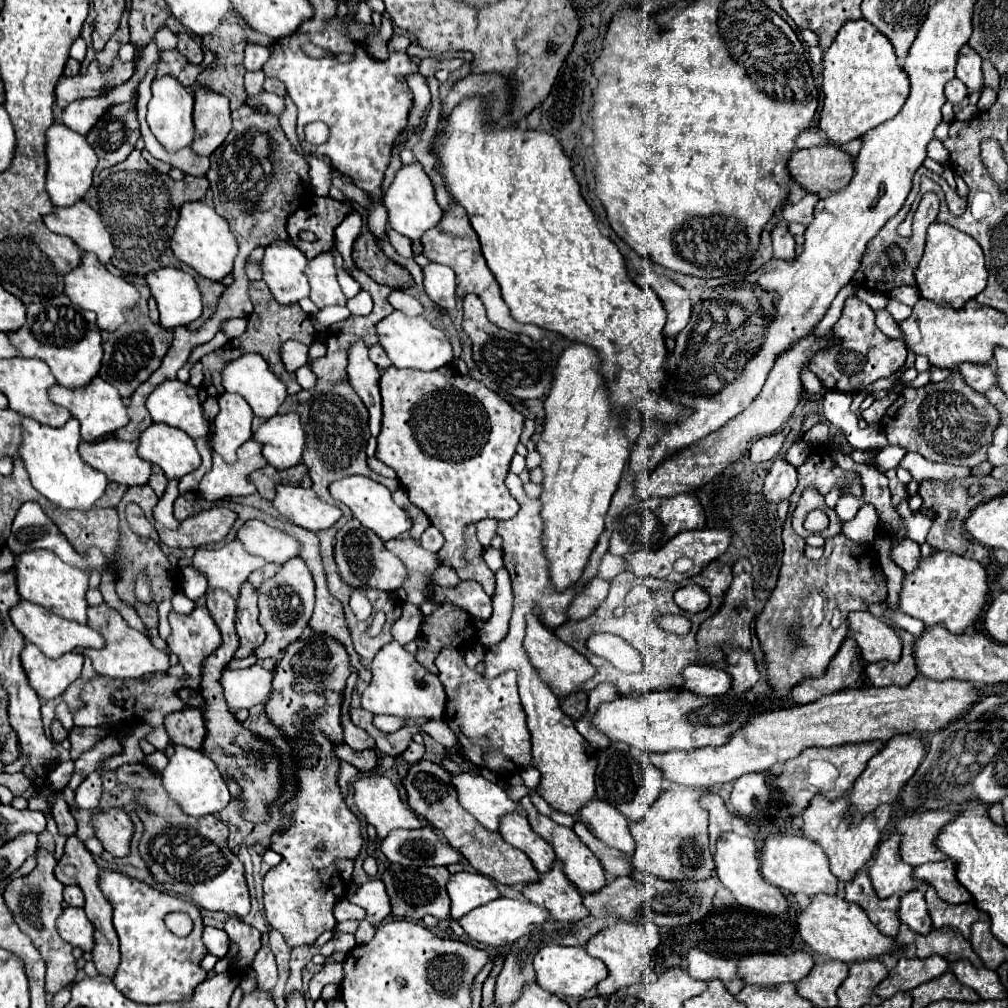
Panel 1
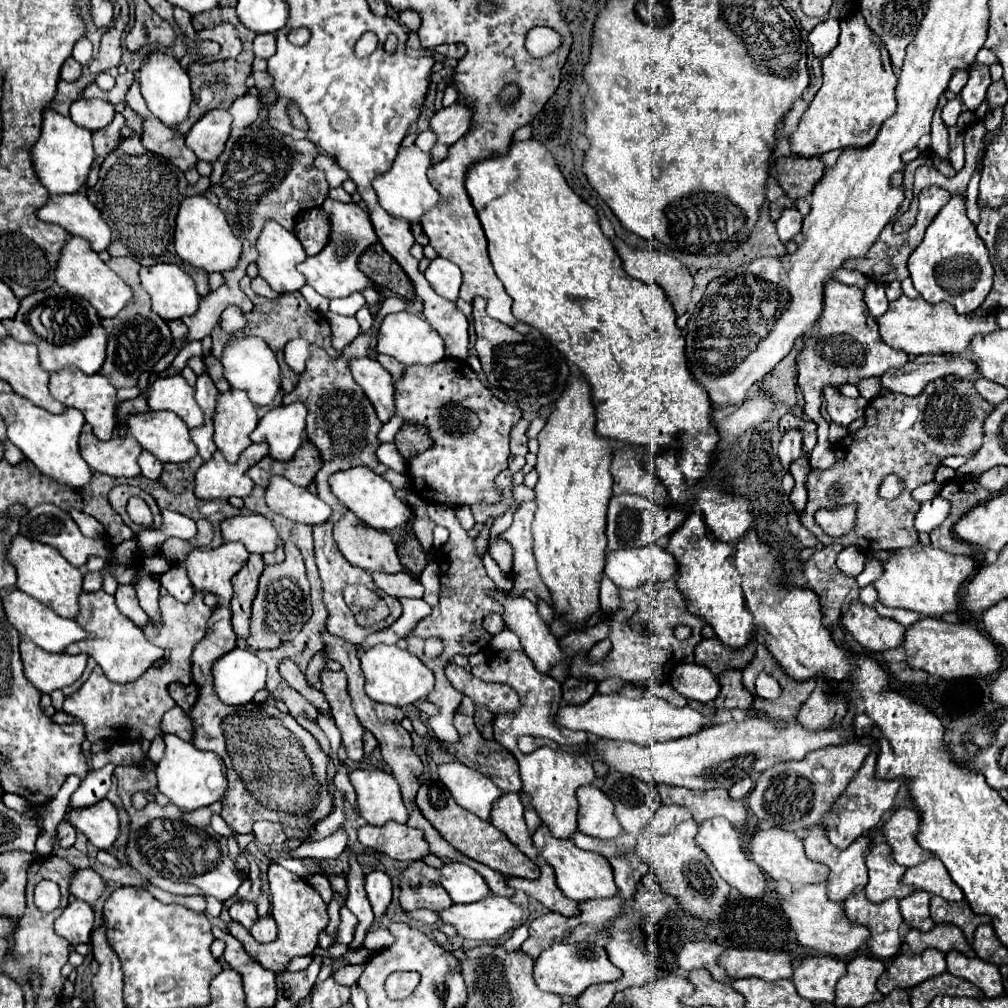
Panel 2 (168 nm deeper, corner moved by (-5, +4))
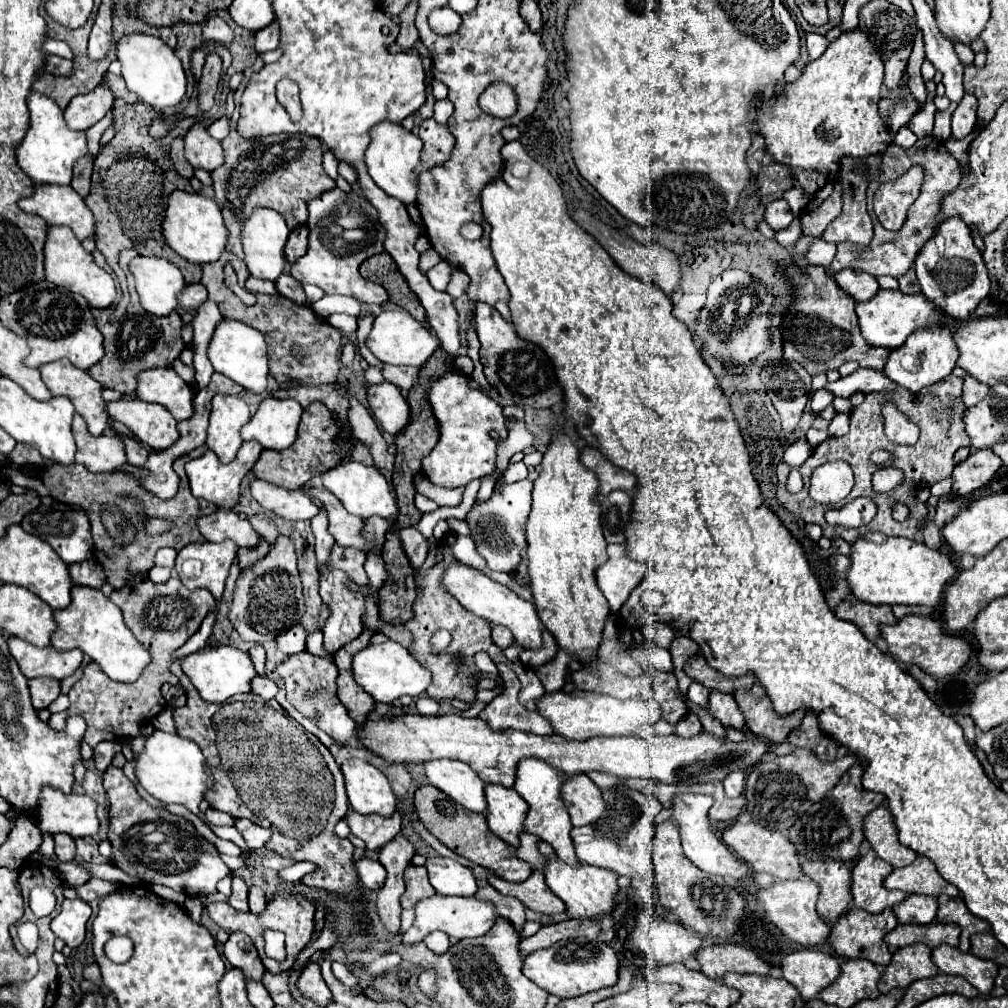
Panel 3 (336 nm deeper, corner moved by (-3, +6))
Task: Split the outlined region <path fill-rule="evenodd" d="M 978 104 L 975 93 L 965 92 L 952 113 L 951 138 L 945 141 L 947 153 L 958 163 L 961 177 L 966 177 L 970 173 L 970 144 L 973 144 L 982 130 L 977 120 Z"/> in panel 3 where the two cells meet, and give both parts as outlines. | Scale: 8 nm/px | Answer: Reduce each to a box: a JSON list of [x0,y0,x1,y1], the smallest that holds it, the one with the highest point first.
[[951,93,978,139],[945,123,982,177]]

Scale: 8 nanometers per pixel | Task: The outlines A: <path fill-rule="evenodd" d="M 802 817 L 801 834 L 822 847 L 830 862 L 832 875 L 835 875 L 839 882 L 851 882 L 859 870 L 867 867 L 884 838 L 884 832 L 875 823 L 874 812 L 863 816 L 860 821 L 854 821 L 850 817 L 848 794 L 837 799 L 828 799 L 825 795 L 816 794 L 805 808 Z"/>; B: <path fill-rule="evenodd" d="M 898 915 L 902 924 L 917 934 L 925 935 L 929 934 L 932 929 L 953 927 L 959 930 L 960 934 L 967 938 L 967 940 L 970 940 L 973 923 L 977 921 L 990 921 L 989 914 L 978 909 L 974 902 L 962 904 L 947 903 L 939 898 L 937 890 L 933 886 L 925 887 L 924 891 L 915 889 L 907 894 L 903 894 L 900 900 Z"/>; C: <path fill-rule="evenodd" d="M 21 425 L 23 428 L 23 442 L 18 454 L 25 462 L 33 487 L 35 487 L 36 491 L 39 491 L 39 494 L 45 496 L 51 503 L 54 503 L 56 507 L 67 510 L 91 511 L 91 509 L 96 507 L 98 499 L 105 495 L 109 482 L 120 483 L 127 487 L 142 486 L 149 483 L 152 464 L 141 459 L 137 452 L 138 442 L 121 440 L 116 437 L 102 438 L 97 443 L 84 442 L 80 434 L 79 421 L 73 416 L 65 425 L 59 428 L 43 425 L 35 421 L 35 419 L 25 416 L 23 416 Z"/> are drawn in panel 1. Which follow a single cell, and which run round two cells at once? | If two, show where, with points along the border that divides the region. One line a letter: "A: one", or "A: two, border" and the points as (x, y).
A: one
B: two, border (924, 891), (923, 896), (934, 928)
C: two, border (82, 440), (77, 446), (78, 453), (82, 459), (96, 470), (100, 470), (110, 481)

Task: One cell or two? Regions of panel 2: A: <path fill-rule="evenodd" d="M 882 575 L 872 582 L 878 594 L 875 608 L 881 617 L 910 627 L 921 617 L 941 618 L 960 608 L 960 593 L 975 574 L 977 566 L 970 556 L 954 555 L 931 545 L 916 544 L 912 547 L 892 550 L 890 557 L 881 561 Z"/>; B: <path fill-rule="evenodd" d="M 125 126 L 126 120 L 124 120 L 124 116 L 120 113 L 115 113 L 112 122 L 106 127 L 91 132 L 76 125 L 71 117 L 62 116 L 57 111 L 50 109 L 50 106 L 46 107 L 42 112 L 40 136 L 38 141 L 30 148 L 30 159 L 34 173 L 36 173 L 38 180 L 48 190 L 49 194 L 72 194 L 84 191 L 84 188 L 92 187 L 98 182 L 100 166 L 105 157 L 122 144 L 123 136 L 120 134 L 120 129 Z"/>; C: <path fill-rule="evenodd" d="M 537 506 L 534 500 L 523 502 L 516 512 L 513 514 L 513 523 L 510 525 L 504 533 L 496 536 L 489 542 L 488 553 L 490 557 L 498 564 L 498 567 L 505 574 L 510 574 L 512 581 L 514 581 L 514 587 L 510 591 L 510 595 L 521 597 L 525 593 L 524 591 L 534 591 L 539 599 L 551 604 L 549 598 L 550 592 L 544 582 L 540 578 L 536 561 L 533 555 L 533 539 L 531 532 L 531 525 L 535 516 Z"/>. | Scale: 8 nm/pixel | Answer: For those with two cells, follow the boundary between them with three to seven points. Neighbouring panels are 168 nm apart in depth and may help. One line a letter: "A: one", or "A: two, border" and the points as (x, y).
A: two, border (878, 602), (885, 607), (899, 607), (912, 610), (921, 616)
B: two, border (92, 132), (91, 141), (94, 159), (85, 178), (85, 187)
C: two, border (498, 536), (503, 538), (512, 548), (510, 574)

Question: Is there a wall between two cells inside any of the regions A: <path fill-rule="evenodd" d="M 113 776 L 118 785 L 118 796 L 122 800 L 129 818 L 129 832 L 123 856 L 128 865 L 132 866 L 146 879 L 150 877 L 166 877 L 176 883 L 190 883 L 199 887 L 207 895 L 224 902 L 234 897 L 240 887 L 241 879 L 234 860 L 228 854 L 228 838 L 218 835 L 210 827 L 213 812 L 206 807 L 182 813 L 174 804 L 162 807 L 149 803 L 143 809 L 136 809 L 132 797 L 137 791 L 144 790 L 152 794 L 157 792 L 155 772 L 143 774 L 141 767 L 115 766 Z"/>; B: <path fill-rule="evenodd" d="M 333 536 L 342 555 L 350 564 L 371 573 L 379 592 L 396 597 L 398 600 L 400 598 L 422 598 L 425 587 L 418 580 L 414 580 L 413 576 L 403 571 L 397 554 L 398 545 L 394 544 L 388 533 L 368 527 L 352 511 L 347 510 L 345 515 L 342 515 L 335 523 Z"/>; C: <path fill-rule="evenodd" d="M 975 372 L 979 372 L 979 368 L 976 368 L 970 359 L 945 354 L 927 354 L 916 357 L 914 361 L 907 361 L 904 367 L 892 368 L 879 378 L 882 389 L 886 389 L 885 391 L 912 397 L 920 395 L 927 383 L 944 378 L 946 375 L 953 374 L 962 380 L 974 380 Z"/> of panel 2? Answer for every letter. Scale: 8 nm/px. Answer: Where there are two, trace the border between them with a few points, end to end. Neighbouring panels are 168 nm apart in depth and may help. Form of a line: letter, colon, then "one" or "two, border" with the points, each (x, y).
A: one
B: two, border (402, 570), (393, 573), (378, 570), (371, 573)
C: one

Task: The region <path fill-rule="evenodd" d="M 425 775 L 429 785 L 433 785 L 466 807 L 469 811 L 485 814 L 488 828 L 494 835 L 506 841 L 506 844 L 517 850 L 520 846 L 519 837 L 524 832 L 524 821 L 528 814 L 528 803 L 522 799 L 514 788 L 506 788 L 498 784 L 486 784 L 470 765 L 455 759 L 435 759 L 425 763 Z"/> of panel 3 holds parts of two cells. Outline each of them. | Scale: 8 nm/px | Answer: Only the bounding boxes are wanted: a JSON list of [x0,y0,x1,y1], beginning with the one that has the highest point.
[[425,759,487,814],[485,784,528,850]]

